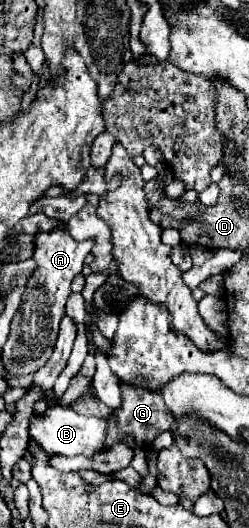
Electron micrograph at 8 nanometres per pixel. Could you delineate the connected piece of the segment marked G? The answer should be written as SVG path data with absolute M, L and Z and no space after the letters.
M121 384L121 406L115 408L113 414L107 418L105 450L109 450L111 446L119 444L119 442L127 444L129 448L151 446L157 434L173 428L173 422L175 422L175 418L173 418L171 410L165 406L161 394L153 394L153 392L141 390L137 386Z

